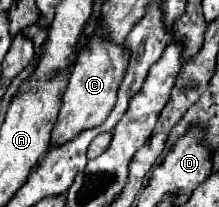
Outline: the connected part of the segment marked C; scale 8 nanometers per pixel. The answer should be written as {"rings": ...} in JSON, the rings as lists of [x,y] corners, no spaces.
{"rings":[[[93,36],[87,46],[89,50],[81,50],[81,54],[75,58],[71,66],[71,78],[63,92],[61,110],[51,130],[51,146],[63,146],[71,142],[79,132],[99,126],[115,106],[117,88],[127,68],[127,52],[121,44],[111,44],[101,36]]]}

